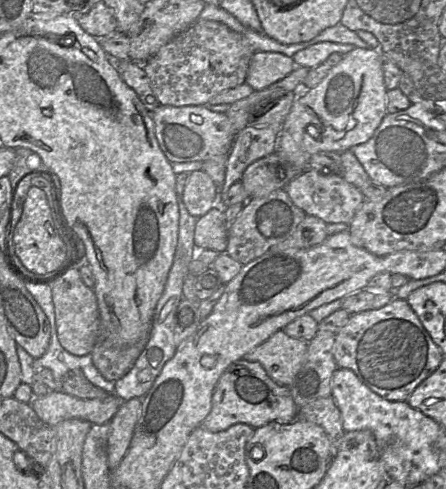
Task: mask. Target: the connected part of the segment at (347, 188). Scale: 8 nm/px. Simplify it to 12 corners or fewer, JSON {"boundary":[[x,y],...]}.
{"boundary":[[307,169],[284,189],[326,224],[349,224],[366,200],[342,176]]}

